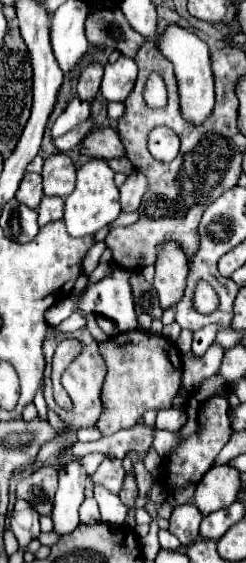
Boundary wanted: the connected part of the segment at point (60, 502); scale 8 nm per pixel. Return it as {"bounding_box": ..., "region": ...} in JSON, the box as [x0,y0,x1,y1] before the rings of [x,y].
{"bounding_box":[52,460,88,536],"region":[[[78,460],[68,466],[62,466],[58,474],[60,474],[60,482],[54,496],[52,522],[54,522],[54,532],[58,536],[66,536],[74,532],[74,528],[80,524],[78,508],[84,502],[84,488],[88,474]]]}

